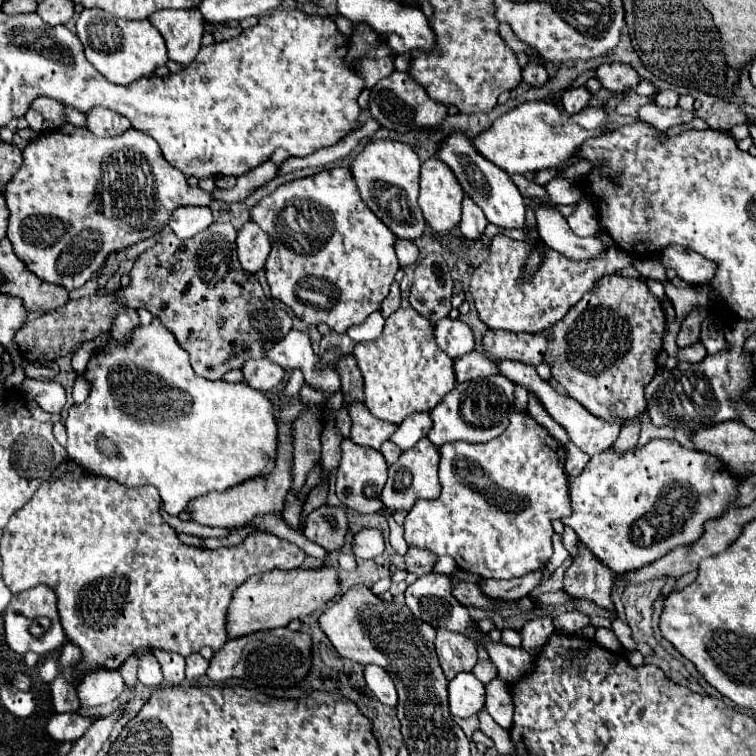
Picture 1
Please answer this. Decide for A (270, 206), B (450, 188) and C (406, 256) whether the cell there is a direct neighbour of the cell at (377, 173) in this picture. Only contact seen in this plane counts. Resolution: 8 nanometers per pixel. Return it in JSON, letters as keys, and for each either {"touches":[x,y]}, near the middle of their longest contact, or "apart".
{"A":{"touches":[368,206]},"B":{"touches":[418,196]},"C":{"touches":[406,238]}}

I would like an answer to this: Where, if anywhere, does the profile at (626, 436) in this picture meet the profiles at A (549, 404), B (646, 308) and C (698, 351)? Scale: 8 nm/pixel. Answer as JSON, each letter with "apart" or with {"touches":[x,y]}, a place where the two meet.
{"A":{"touches":[618,434]},"B":{"touches":[633,417]},"C":"apart"}

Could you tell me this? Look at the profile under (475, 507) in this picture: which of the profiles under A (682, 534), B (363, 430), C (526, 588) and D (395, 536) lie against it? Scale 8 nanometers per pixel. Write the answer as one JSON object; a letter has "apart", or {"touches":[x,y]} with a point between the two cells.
{"A":{"touches":[570,502]},"B":"apart","C":{"touches":[512,578]},"D":{"touches":[403,536]}}

